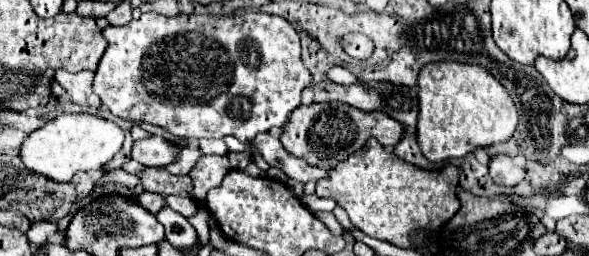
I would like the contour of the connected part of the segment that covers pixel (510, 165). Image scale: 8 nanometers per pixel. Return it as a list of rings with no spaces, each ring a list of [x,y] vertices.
[[[496,155],[490,161],[490,175],[500,185],[518,185],[526,177],[526,169],[516,165],[508,155]]]

